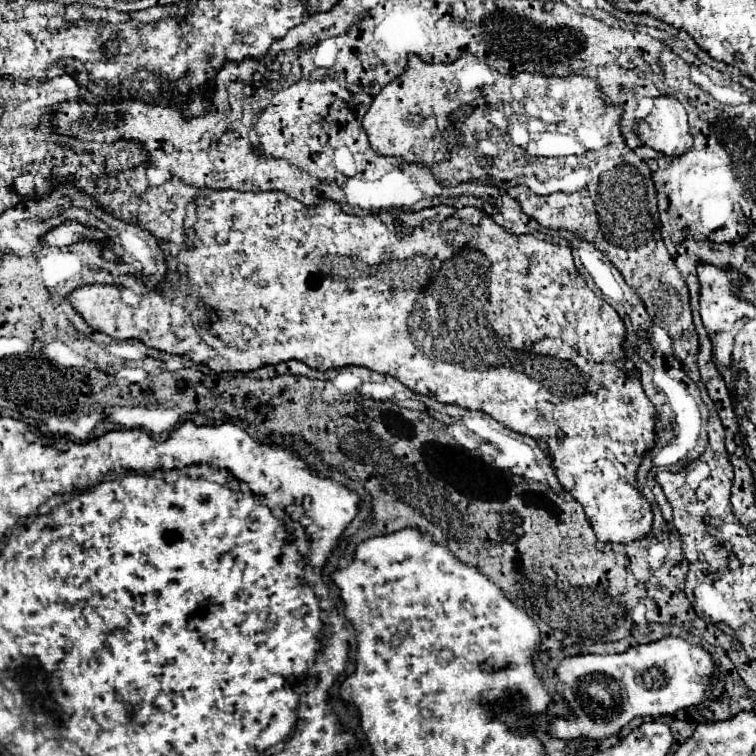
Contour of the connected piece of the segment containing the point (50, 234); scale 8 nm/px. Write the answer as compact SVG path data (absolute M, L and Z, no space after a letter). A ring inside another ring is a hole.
M67 219L57 227L51 227L49 231L45 231L41 235L41 245L43 247L69 247L75 243L83 243L83 241L93 241L101 245L101 257L111 261L111 263L119 263L121 257L117 257L115 249L113 249L113 241L107 233L103 233L97 227L89 227L79 223L77 219Z

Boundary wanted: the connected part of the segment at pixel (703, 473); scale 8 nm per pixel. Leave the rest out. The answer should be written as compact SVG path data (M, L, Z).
M699 459L688 464L685 468L685 473L688 486L692 489L697 489L700 481L710 476L710 468Z

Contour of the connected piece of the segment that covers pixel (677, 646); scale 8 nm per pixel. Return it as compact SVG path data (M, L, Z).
M663 637L655 643L631 647L621 655L567 657L561 661L557 675L565 685L561 695L573 709L575 719L553 719L549 733L559 739L605 739L619 733L635 717L675 715L705 699L715 671L713 655L681 637Z

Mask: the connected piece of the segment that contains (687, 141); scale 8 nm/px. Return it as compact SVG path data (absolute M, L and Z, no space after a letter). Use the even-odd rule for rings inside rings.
M657 97L653 111L639 121L637 135L649 147L665 155L681 155L693 145L687 113L673 97Z

